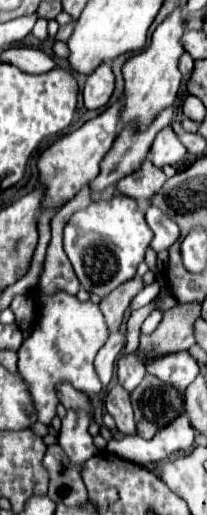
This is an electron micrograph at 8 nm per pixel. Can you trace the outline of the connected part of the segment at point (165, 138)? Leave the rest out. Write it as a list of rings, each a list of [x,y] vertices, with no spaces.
[[[166,127],[156,135],[152,149],[148,153],[148,159],[156,167],[164,167],[164,165],[176,165],[184,155],[186,155],[186,147],[172,131],[172,127]]]

